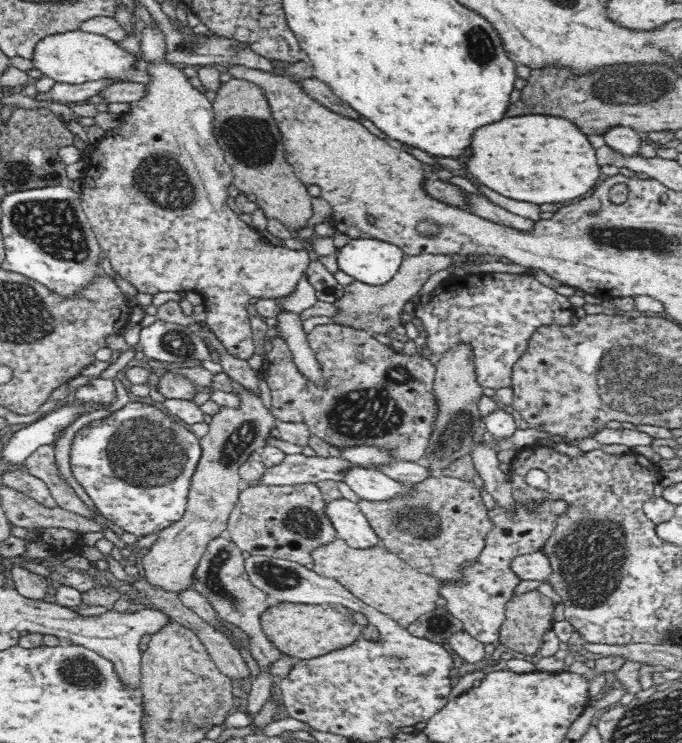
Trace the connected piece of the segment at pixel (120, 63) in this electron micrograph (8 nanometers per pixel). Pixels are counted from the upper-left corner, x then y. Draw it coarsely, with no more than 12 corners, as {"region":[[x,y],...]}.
{"region":[[52,34],[31,60],[55,82],[147,84],[140,58],[104,35]]}

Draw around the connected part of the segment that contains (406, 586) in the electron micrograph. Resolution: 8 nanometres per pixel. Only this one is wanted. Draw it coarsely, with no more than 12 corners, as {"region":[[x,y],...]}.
{"region":[[386,546],[315,548],[336,580],[404,629],[441,605],[439,580]]}

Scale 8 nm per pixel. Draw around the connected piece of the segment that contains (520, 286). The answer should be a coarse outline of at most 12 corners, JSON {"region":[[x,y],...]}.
{"region":[[533,274],[451,276],[419,298],[425,351],[458,342],[484,388],[511,386],[568,297]]}

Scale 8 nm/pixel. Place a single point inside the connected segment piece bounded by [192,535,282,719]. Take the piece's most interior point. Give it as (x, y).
(220, 577)

